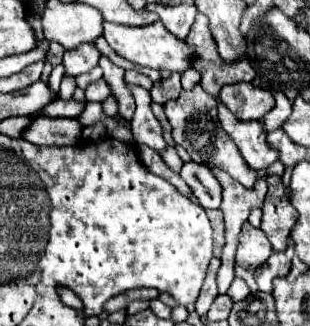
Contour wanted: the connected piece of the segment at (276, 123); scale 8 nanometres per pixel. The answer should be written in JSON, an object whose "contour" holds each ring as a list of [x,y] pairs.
{"contour":[[[271,90],[271,92],[273,92],[273,96],[275,96],[275,106],[273,106],[273,110],[263,118],[263,128],[265,128],[267,134],[273,132],[273,130],[277,130],[277,128],[291,116],[291,110],[293,110],[291,102],[289,102],[281,92],[277,92],[277,90]]]}

